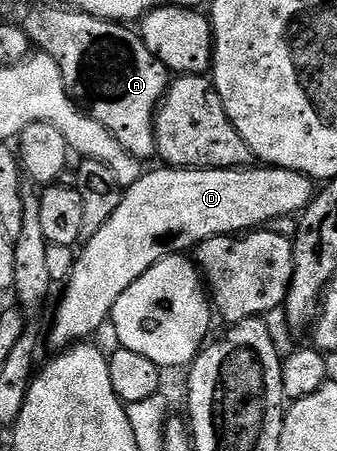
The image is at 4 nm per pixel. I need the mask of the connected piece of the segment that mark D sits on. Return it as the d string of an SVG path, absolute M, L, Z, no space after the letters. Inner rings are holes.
M162 165L159 168L159 171L147 170L131 187L123 190L120 205L116 205L116 213L112 213L112 217L108 217L108 221L104 221L104 225L100 225L99 232L85 240L86 248L82 252L81 250L77 252L74 267L71 269L69 278L64 283L66 292L63 293L62 300L58 303L58 312L54 315L54 328L50 331L50 343L54 347L58 347L54 349L69 349L83 341L89 340L91 338L89 335L94 335L102 326L107 326L110 314L120 297L120 293L124 293L124 289L128 289L128 285L132 285L140 277L144 277L144 273L148 273L148 269L152 269L152 265L156 265L156 261L160 261L165 255L189 252L189 247L190 250L197 248L198 244L205 241L205 239L211 239L217 235L237 235L261 228L263 225L273 224L270 223L273 219L282 219L285 215L295 214L294 216L297 216L305 211L306 206L310 204L310 200L316 194L315 180L309 179L308 176L302 175L298 171L289 171L283 167L262 165L259 166L259 171L254 168L254 165L244 167L206 167L205 169L179 169Z

